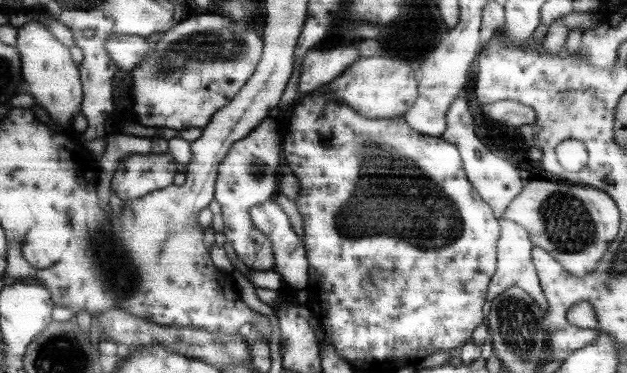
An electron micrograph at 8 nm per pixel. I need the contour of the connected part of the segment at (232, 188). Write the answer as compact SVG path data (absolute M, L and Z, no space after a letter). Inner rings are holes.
M269 116L247 137L237 140L220 165L216 183L216 201L221 205L224 220L222 239L228 240L237 257L254 271L275 271L276 253L272 239L255 227L250 211L252 207L273 201L280 195L280 176L285 164L285 122L279 116Z

